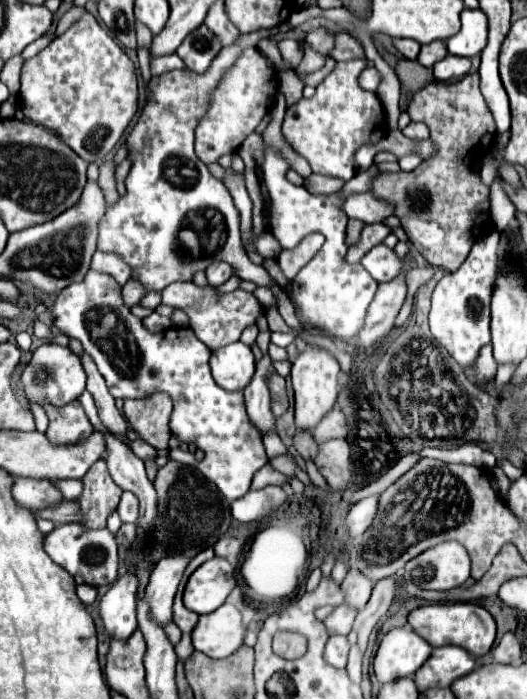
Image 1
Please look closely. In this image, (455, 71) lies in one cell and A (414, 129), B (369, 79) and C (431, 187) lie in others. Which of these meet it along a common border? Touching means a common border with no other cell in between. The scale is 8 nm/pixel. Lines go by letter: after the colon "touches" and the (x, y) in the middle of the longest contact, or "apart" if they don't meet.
A: apart
B: apart
C: touches (452, 79)

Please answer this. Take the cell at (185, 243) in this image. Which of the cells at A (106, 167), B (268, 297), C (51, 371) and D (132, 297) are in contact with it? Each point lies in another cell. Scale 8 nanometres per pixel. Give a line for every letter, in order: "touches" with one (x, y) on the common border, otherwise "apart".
A: touches (114, 203)
B: touches (263, 286)
C: apart
D: touches (141, 283)

